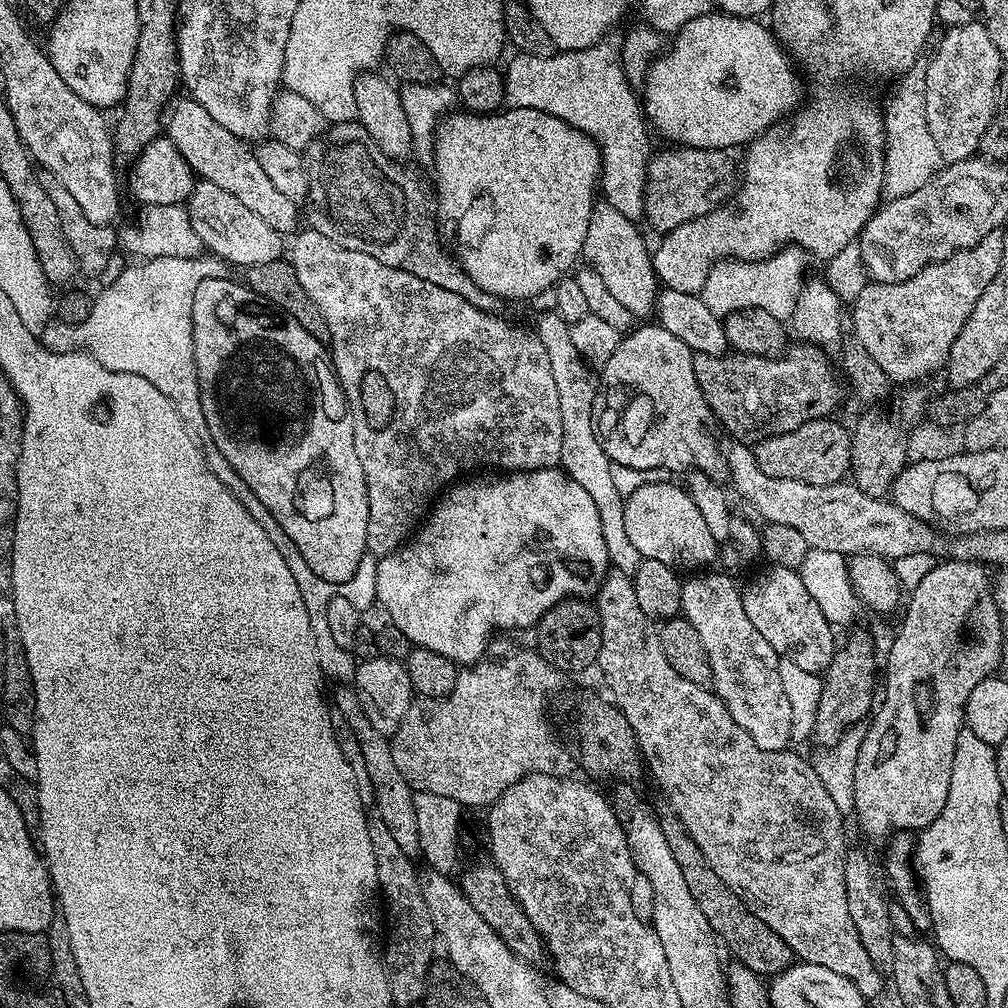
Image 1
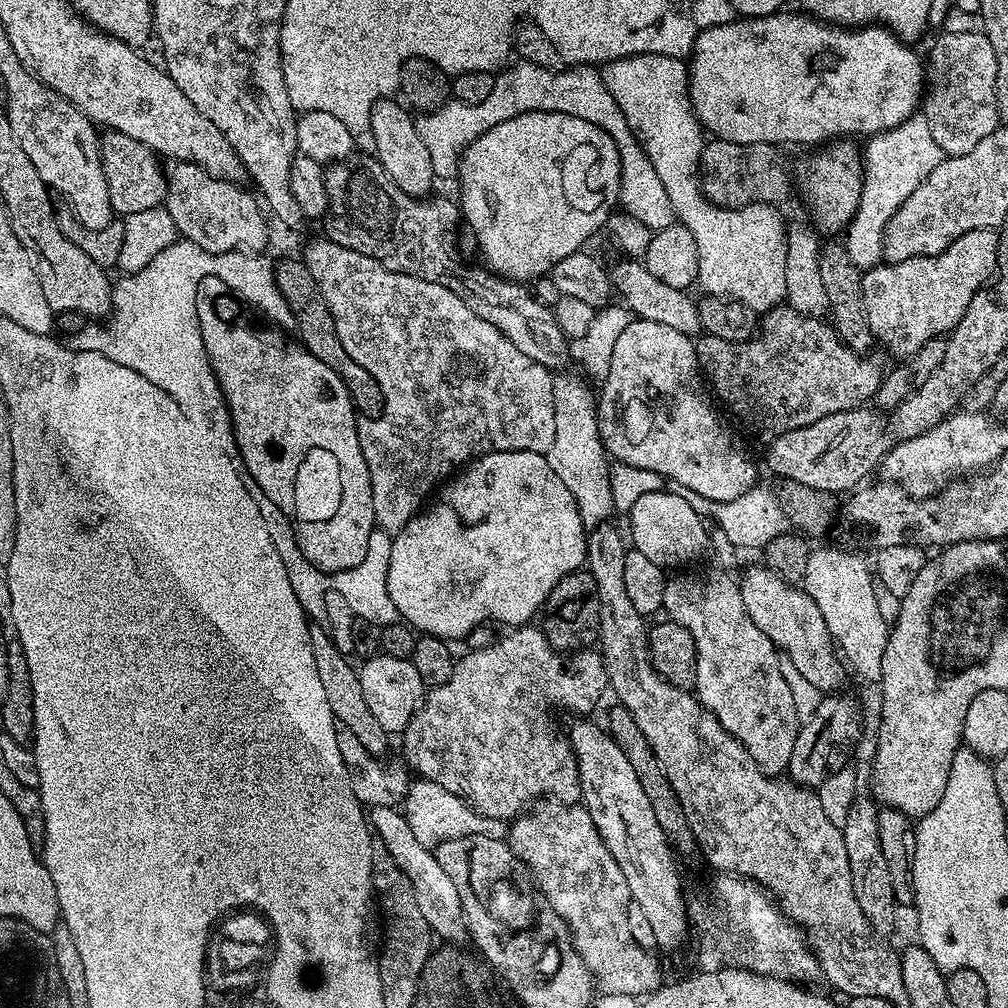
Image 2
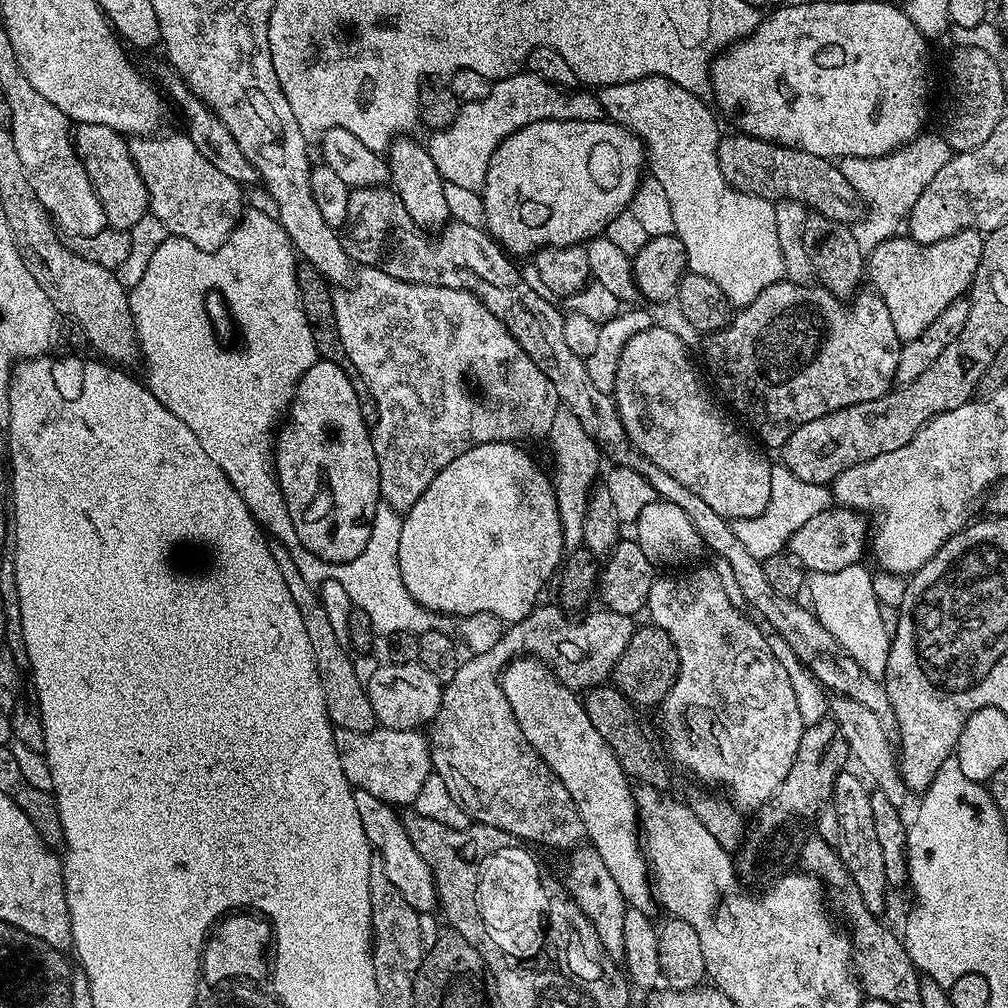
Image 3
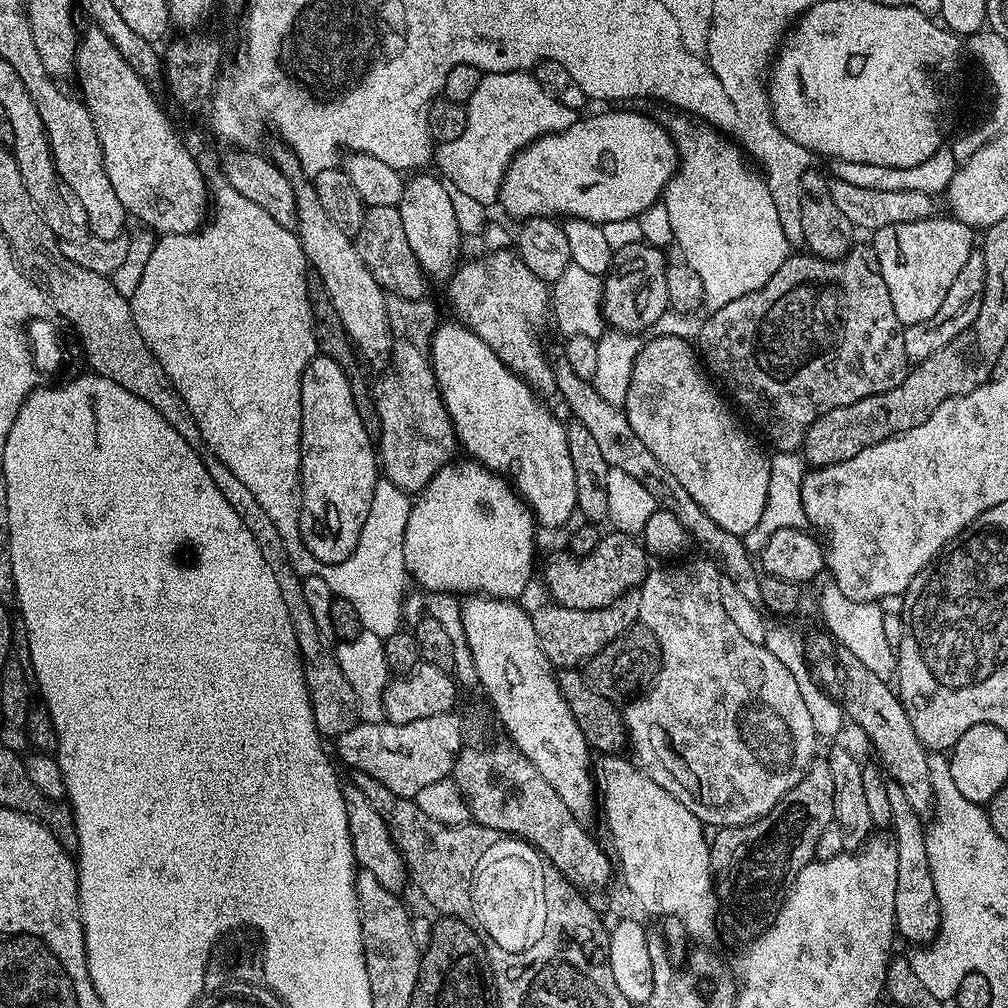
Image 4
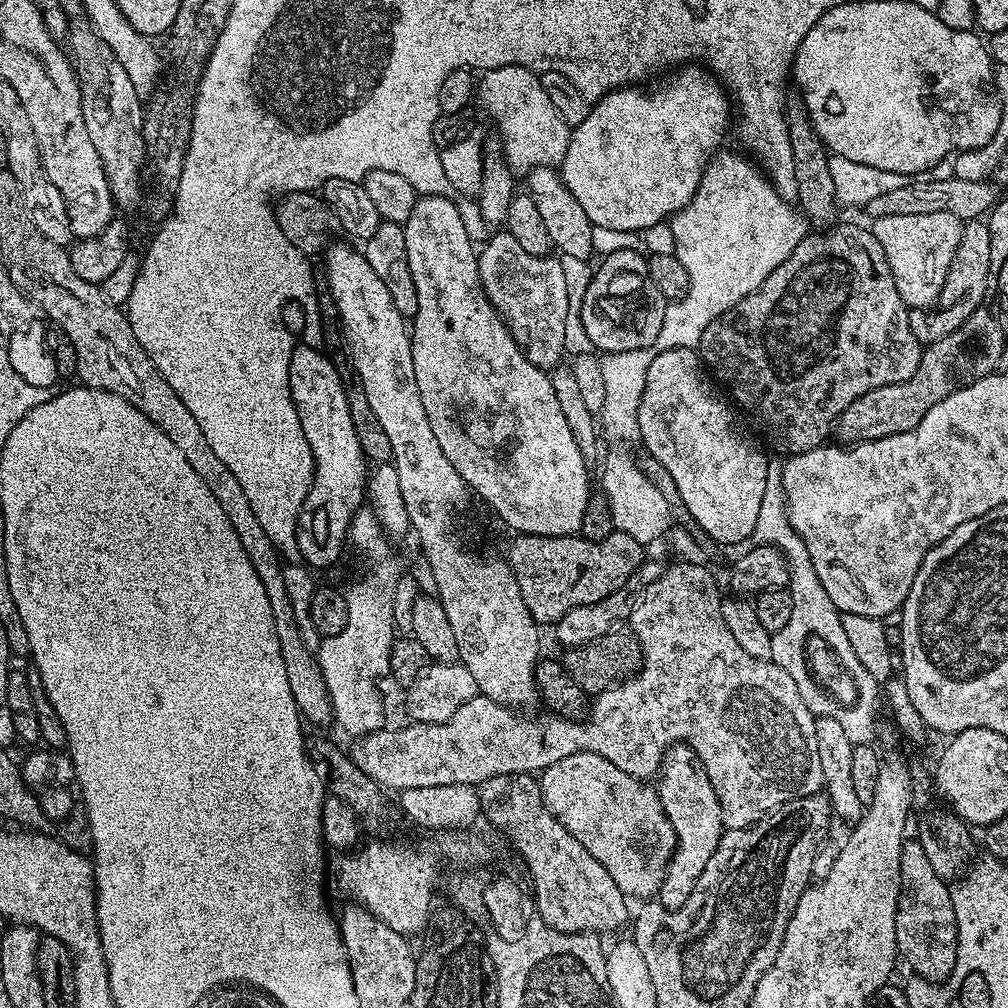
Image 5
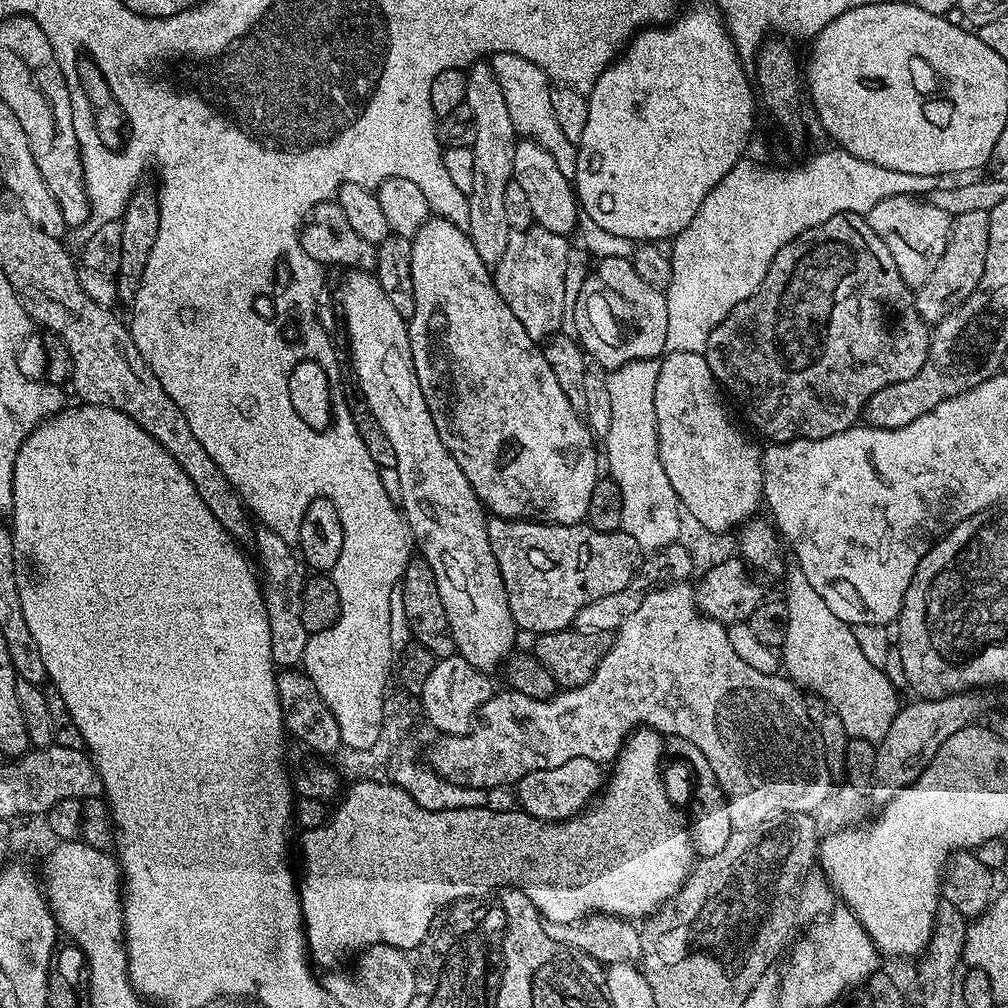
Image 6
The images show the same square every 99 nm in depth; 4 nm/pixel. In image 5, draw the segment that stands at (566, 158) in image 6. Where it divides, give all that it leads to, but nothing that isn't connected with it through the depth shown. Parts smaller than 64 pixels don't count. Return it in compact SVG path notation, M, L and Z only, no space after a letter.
M522 66L489 68L479 77L478 100L484 103L485 110L496 119L504 135L502 151L513 173L524 174L537 166L553 163L552 148L548 145L550 105L537 73Z

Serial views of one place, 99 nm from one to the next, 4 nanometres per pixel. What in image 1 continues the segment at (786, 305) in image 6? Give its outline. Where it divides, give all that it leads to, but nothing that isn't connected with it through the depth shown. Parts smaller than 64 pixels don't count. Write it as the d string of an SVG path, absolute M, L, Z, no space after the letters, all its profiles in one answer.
M807 342L794 344L777 357L748 356L745 352L737 351L722 356L692 353L694 378L698 378L698 386L706 398L708 409L717 421L720 419L721 426L729 432L727 435L731 439L754 446L759 440L765 440L774 434L798 430L798 426L802 426L807 420L822 420L835 413L832 411L840 404L842 380L834 364L832 369L832 364L828 361L829 353Z

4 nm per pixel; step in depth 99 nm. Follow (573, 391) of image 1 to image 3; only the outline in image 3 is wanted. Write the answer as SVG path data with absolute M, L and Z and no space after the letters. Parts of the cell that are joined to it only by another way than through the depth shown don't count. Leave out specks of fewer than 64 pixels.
M563 406L554 414L554 426L550 426L546 440L552 443L552 464L556 467L554 491L562 522L562 542L568 552L573 552L581 548L584 542L582 522L586 519L586 502L597 483L596 475L600 472L602 453L590 434L586 434L582 422L578 422L578 418L574 418L574 414L570 414L570 410Z

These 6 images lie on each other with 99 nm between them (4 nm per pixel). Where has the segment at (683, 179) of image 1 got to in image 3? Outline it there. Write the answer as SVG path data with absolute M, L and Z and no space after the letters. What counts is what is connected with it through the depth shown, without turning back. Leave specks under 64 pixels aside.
M725 135L721 139L720 145L716 147L716 157L726 182L732 188L773 202L796 200L826 218L834 218L834 222L842 222L849 226L861 218L862 203L860 196L855 192L854 187L850 186L850 182L843 177L839 163L833 162L826 156L806 154L796 148L783 148L780 144L772 144L768 140L759 140L753 136L731 135Z

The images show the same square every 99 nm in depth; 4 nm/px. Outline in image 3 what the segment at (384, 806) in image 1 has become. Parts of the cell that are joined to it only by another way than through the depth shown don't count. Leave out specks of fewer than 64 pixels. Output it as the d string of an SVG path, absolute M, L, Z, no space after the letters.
M270 543L270 554L274 554L274 562L278 562L278 570L290 590L290 598L294 598L294 606L298 606L298 614L302 614L302 622L306 626L306 634L310 637L310 650L314 650L314 662L318 670L318 678L322 682L322 694L326 698L326 714L336 728L354 730L355 732L372 732L378 727L374 706L370 706L368 690L362 676L356 673L352 665L353 657L349 649L338 642L334 630L330 627L330 618L326 618L326 610L320 601L320 593L310 581L304 577L304 568L294 566L294 558L290 558L290 550L286 546Z

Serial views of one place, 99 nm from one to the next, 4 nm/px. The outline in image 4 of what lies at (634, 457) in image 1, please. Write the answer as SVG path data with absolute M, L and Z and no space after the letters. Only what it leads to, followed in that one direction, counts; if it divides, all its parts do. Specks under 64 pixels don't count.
M683 335L652 336L649 344L647 341L641 347L632 363L630 386L622 407L634 434L638 434L646 450L650 450L650 454L654 454L654 458L658 458L658 462L682 482L686 494L690 494L690 498L694 498L694 502L698 502L698 506L706 510L722 530L730 530L730 534L744 538L756 530L766 510L770 490L769 457L763 456L756 449L755 442L740 429L739 422L732 417L733 409L728 409L724 405L725 397L716 393L717 385L710 379L697 349L693 345L691 348L684 339Z

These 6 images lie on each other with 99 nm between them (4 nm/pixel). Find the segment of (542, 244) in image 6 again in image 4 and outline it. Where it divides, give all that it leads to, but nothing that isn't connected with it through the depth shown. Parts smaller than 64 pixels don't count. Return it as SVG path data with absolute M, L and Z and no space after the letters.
M515 251L488 252L486 258L489 264L483 264L480 260L474 261L473 264L461 263L456 275L447 285L448 300L456 311L455 319L463 327L478 334L478 338L482 338L482 342L486 342L486 346L490 346L494 354L498 354L498 358L510 371L521 376L532 387L533 392L548 398L548 395L556 392L556 370L553 361L548 361L548 356L544 353L531 322L528 321L534 319L543 308L545 310L546 285L538 278L538 274L534 274L534 270L530 270L519 260Z

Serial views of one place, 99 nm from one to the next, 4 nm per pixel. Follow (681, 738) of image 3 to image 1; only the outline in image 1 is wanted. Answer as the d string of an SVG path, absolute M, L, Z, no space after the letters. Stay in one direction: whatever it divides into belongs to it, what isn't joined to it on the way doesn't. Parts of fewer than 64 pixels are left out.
M712 571L689 575L692 577L681 583L683 619L688 620L690 626L698 630L698 638L702 638L702 646L710 658L711 687L730 710L734 722L738 722L762 750L785 751L792 735L790 698L786 698L786 690L782 690L781 657L750 623L746 606L742 606L741 585L736 585L732 581L735 579L723 571Z

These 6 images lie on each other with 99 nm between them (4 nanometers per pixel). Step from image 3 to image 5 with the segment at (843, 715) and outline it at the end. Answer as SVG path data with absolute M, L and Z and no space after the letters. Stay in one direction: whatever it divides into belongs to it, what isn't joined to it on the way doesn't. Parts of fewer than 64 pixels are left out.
M905 839L900 859L900 886L903 892L896 909L896 950L901 961L908 960L915 975L933 982L951 976L954 962L958 954L958 922L954 916L952 888L949 881L941 878L934 866L930 866L930 858L926 858L926 850L922 850L919 839Z

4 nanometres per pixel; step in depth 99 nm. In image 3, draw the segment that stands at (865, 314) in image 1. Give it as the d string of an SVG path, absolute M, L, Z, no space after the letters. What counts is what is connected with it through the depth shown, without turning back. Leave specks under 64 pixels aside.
M962 230L950 238L942 238L938 242L923 244L913 240L907 234L897 234L882 242L880 246L866 256L866 276L871 287L886 302L886 310L890 310L890 319L894 321L894 330L898 330L900 341L918 338L950 302L961 299L971 289L972 280L982 258L984 236L974 230Z

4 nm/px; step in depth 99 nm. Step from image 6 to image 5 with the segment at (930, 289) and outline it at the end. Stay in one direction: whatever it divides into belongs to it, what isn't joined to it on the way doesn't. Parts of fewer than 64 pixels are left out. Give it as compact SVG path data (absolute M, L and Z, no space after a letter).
M987 219L969 220L962 230L962 242L958 242L958 250L954 254L954 262L950 262L950 270L946 270L946 282L942 282L942 290L936 303L931 308L914 308L909 311L910 330L914 330L914 338L918 338L921 346L938 342L938 338L946 338L952 334L978 310L988 294L988 275L990 274L990 230Z

